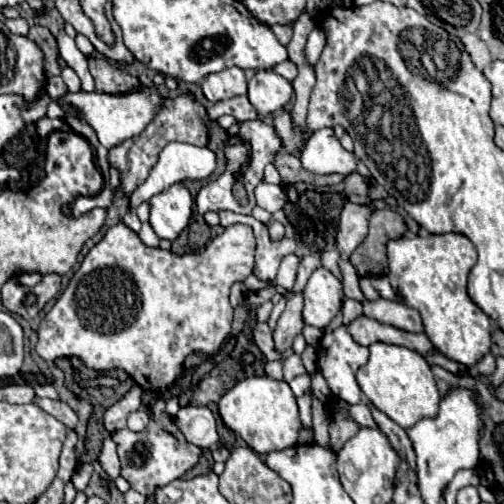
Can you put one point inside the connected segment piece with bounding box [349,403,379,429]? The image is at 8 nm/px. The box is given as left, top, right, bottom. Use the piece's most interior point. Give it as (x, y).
(361, 413)

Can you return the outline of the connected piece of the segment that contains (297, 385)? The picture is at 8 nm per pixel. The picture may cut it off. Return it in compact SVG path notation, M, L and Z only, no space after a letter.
M305 373L305 375L295 377L295 379L289 383L289 387L291 387L291 389L293 389L293 393L295 393L295 397L303 395L303 393L309 389L309 381L311 381L311 377Z

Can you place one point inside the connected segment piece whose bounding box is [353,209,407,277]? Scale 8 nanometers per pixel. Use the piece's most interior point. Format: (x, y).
(370, 259)

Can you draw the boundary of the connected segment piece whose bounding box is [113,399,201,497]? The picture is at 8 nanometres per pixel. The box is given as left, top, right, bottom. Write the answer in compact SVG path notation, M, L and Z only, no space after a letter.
M165 399L155 401L149 413L149 425L141 433L121 429L113 433L113 441L117 443L117 453L121 461L121 477L125 477L135 491L147 497L153 495L155 489L165 487L173 479L183 477L185 471L195 467L201 455L201 449L187 443L187 439L181 435L179 427L175 425L175 419L165 411Z

